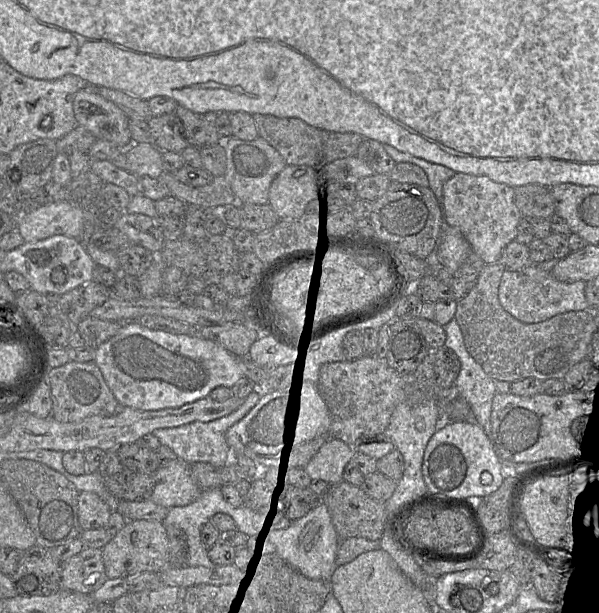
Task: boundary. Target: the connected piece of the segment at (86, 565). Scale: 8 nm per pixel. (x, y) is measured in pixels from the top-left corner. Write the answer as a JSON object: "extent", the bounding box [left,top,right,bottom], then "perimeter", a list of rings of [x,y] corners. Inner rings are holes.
{"extent":[61,547,107,594],"perimeter":[[[84,547],[62,563],[61,587],[67,591],[92,594],[107,579],[101,549]]]}

